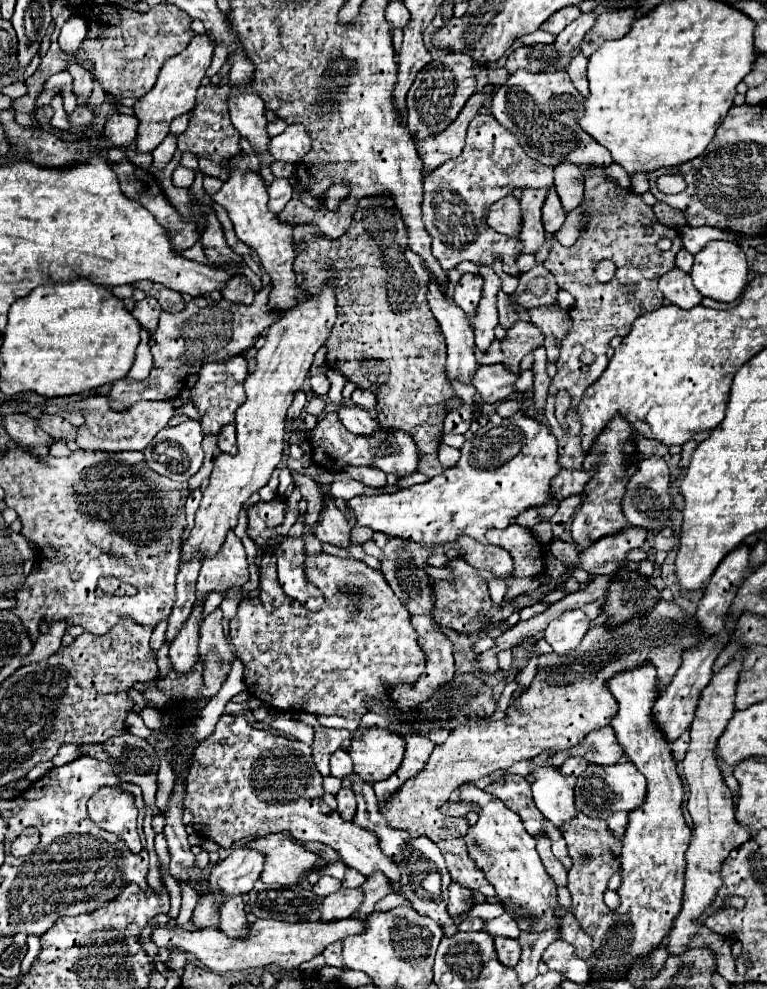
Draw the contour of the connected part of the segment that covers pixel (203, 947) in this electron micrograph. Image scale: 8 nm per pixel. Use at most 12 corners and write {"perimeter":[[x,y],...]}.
{"perimeter":[[258,919],[246,939],[218,927],[156,927],[158,947],[194,955],[214,973],[296,969],[360,919]]}

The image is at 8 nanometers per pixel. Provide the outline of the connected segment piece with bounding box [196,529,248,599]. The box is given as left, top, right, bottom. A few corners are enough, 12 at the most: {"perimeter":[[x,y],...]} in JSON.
{"perimeter":[[230,529],[222,551],[202,559],[196,597],[248,581],[242,541]]}

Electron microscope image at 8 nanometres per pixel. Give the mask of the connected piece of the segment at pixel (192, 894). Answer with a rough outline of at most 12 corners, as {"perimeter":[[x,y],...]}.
{"perimeter":[[180,881],[182,907],[178,925],[192,919],[200,895],[187,882]]}

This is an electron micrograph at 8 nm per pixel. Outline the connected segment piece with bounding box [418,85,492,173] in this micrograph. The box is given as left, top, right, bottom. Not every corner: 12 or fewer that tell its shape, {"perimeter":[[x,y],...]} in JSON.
{"perimeter":[[476,91],[446,131],[418,143],[426,173],[460,155],[468,123],[492,95]]}

